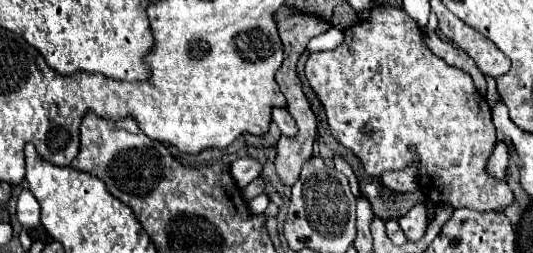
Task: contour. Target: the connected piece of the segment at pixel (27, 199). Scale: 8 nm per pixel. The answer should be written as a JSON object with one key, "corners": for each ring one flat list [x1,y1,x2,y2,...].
{"corners":[[23,189,19,199,17,199,17,219,19,219,19,223,23,227,35,229,41,223,39,217,41,217,41,207,39,207,37,199,27,189]]}

